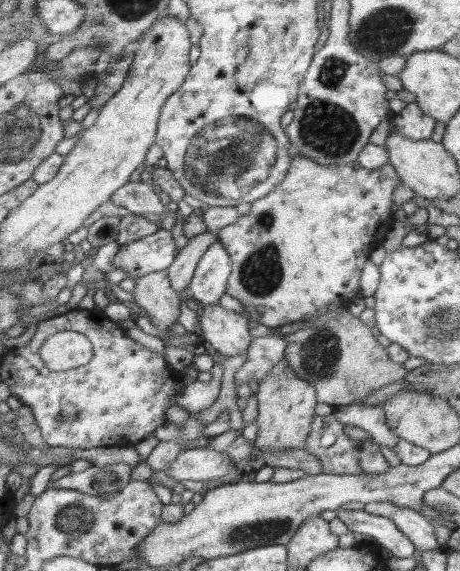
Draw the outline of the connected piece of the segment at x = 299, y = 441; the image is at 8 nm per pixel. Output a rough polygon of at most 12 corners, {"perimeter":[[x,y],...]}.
{"perimeter":[[283,359],[261,382],[256,447],[306,449],[318,394]]}

